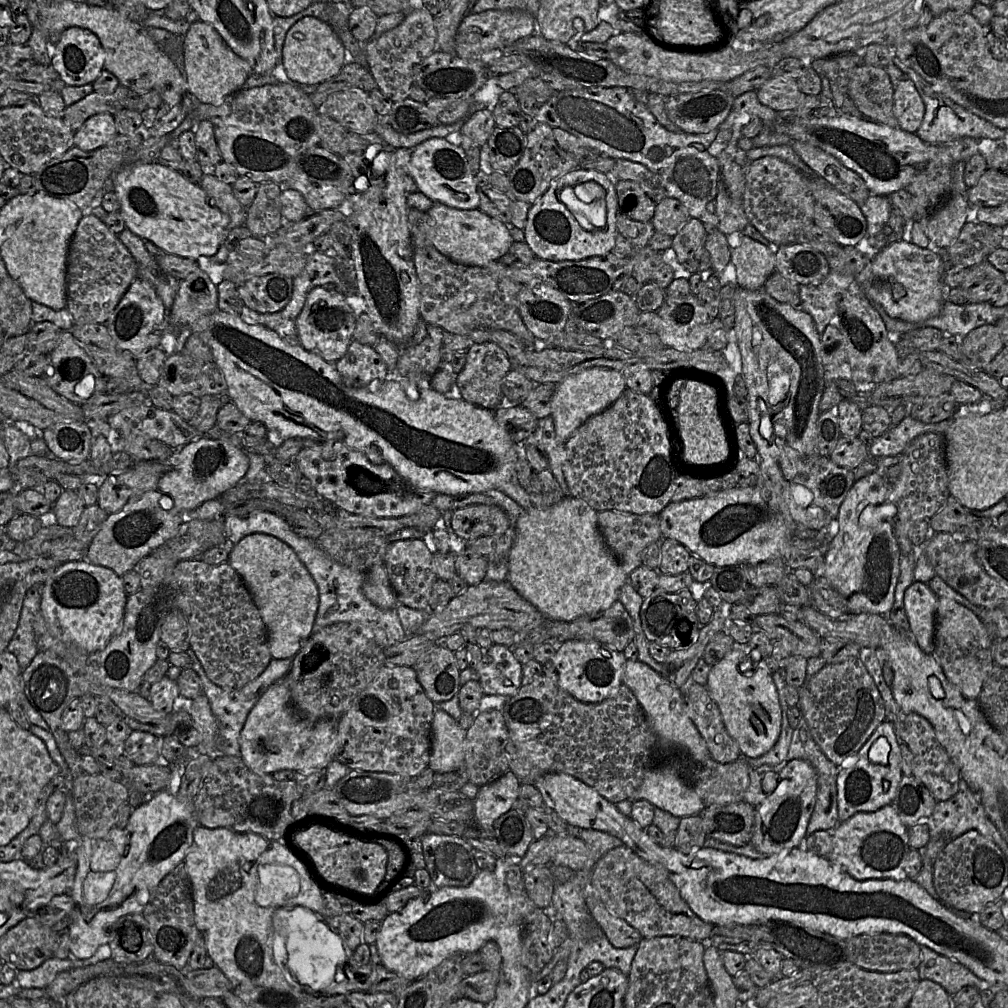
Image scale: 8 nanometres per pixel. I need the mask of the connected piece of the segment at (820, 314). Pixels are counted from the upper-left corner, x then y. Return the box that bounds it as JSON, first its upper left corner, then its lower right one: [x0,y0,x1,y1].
[800,271,855,335]

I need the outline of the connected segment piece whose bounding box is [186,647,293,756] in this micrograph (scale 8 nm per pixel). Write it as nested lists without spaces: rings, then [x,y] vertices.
[[[191,647],[186,652],[191,658],[193,670],[197,672],[201,679],[203,693],[208,697],[218,724],[217,755],[240,756],[240,736],[249,712],[272,684],[286,677],[292,667],[293,658],[272,658],[267,668],[253,681],[238,689],[225,689],[208,678],[201,662]]]

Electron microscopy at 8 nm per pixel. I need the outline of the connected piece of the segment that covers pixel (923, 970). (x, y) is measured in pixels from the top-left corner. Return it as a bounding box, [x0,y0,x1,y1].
[917,945,991,996]

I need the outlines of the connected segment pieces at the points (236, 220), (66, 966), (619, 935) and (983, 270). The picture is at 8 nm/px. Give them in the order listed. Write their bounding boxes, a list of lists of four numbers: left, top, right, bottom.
[[199,172,246,230],[15,957,73,989],[585,895,642,948],[960,261,1006,303]]

